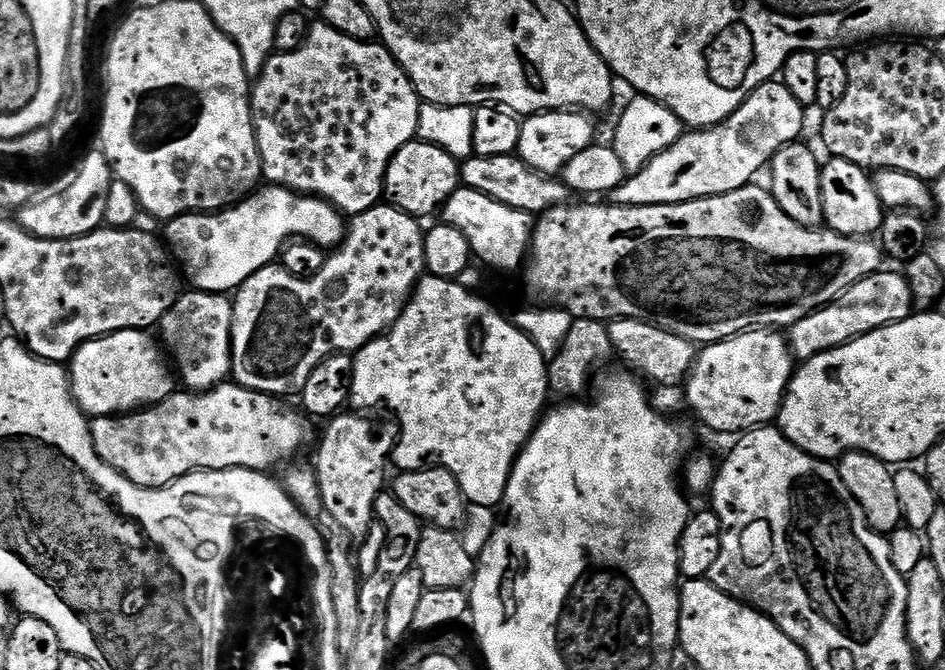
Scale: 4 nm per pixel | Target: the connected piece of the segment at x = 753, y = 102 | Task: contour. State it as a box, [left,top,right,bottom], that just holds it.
[610,82,805,206]

